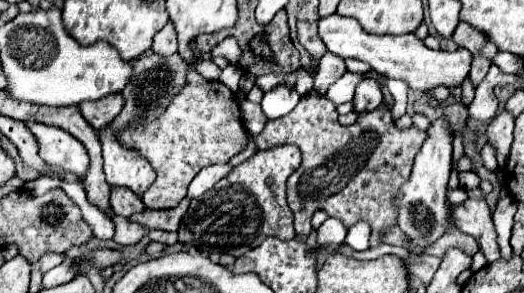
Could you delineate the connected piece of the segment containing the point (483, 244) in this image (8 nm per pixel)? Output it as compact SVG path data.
M468 198L466 202L452 206L450 216L458 230L462 230L464 234L470 234L478 240L478 244L490 264L500 258L500 250L496 244L496 230L492 224L492 214L484 200Z

